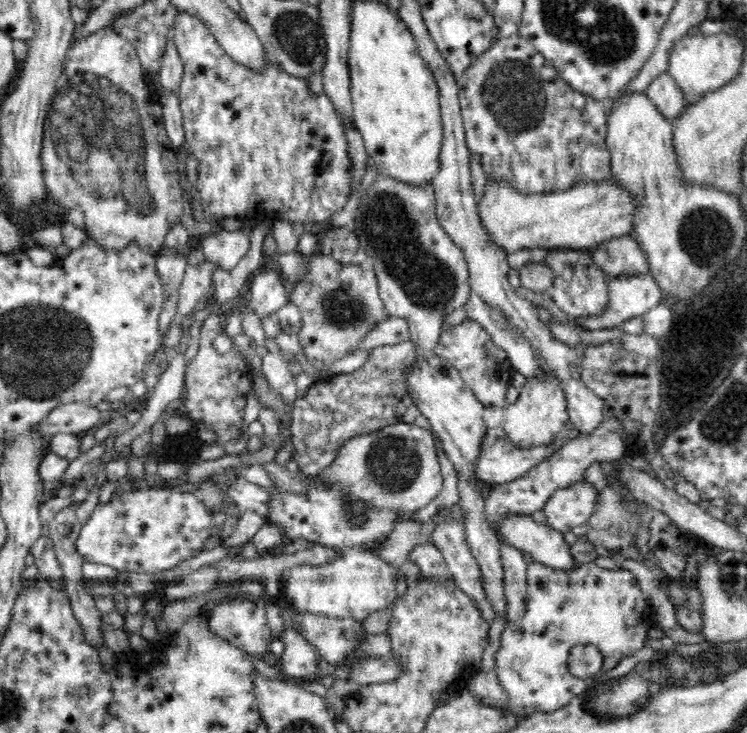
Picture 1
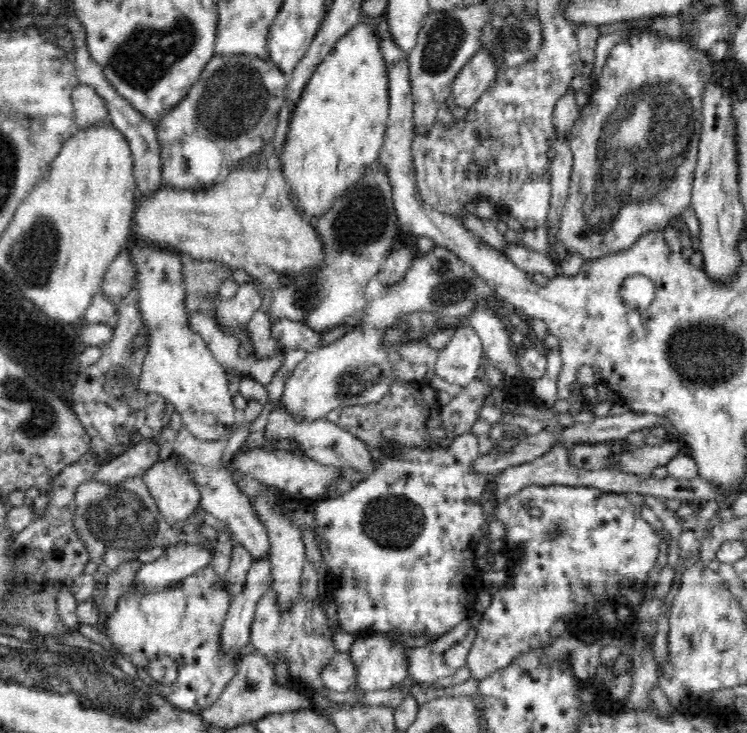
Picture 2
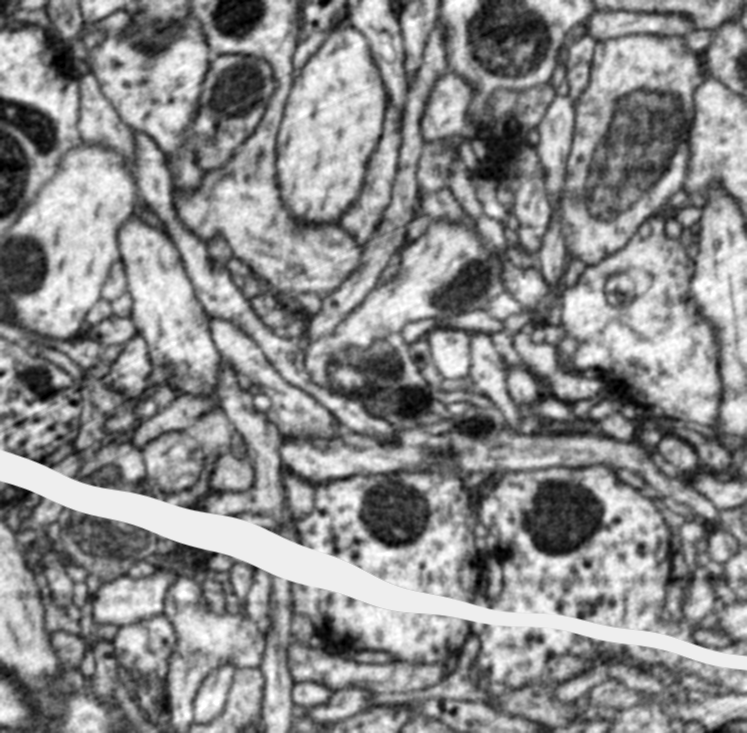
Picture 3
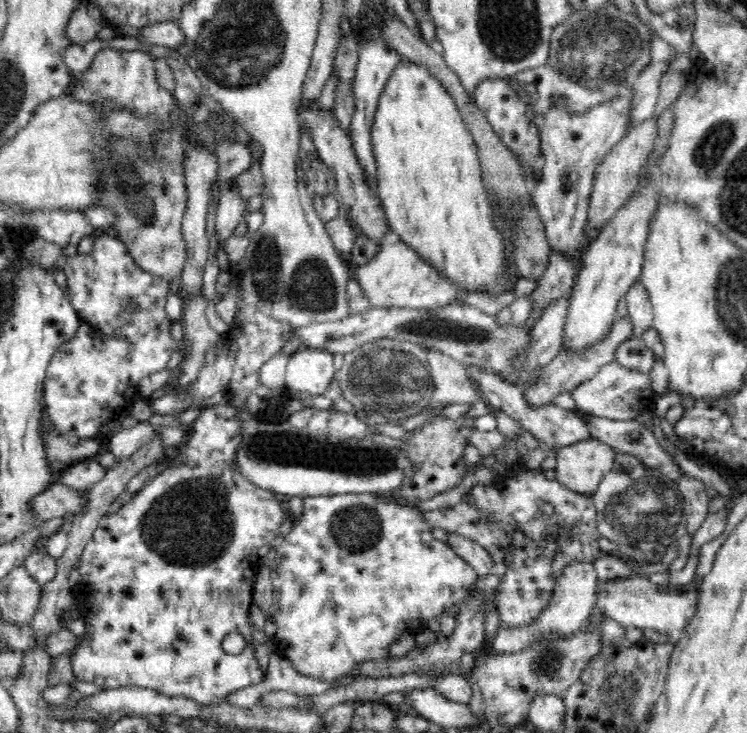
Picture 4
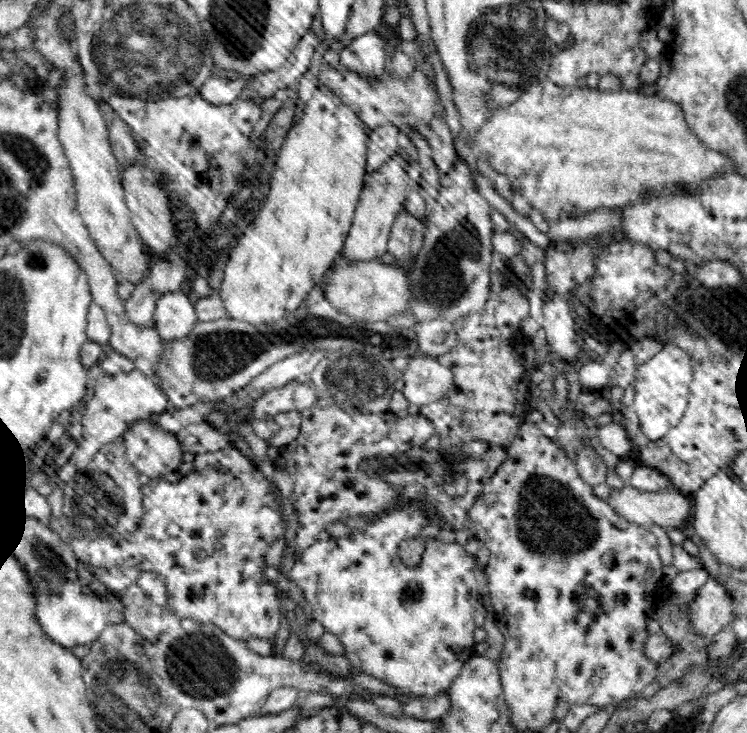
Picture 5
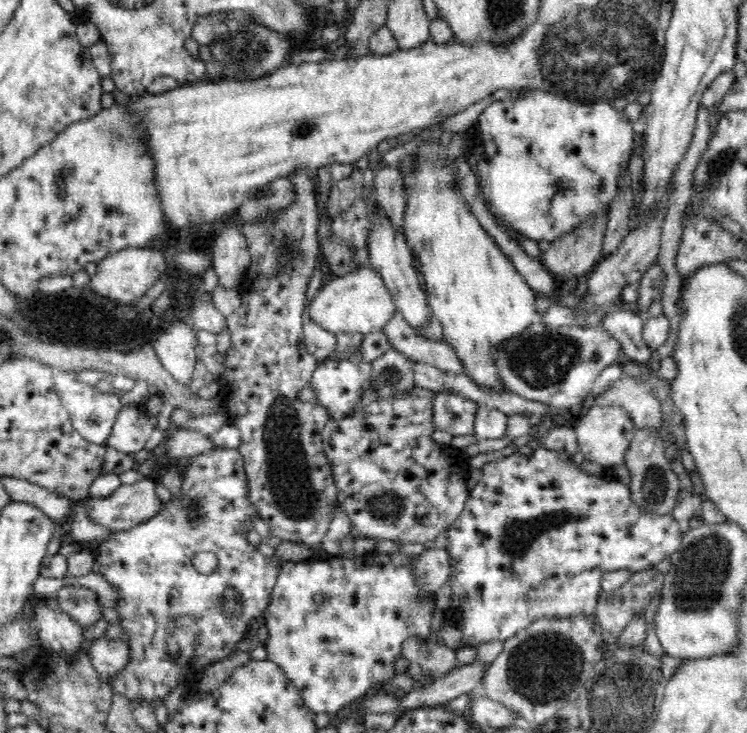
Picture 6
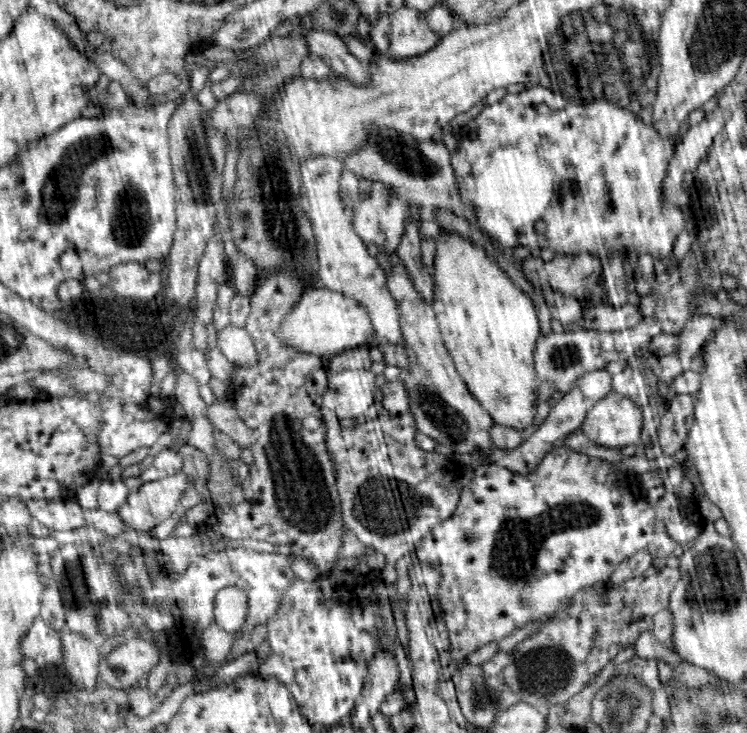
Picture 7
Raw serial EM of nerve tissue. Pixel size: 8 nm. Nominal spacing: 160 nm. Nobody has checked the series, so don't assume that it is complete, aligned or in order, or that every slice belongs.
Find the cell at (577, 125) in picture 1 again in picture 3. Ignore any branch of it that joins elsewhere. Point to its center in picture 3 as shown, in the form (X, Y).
(236, 88)

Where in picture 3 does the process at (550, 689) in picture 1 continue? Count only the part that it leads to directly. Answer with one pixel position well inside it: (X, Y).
(144, 646)

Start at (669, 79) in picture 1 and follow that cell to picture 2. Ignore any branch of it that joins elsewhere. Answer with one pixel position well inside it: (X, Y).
(88, 109)

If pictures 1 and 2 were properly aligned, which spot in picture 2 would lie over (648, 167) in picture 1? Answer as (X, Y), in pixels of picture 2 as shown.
(98, 167)

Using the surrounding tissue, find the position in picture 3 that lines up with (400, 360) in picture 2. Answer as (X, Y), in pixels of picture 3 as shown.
(403, 349)

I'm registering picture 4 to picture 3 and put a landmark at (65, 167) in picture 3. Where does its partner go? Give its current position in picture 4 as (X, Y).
(683, 174)

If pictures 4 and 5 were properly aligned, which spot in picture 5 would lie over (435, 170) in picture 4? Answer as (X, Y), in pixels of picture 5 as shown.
(311, 170)

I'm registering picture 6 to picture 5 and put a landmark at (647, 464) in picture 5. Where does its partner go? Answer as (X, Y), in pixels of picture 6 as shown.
(99, 464)

